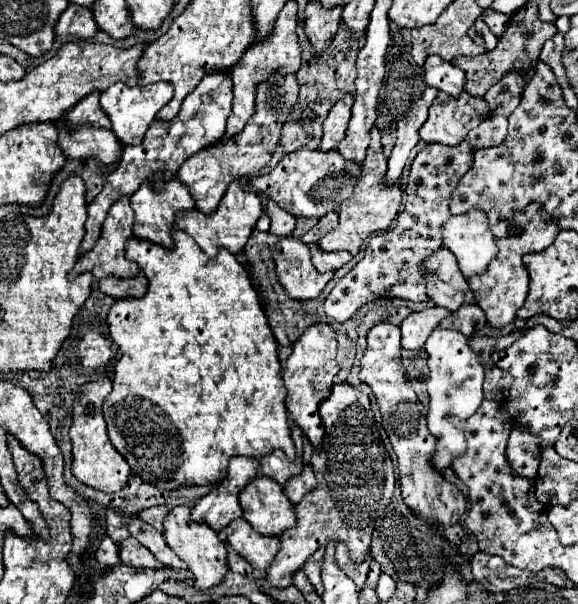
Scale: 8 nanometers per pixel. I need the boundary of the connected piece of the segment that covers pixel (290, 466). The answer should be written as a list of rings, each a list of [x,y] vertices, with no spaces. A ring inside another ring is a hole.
[[[292,426],[292,440],[296,444],[296,458],[290,462],[284,452],[272,452],[262,458],[262,474],[276,480],[280,486],[284,486],[292,476],[300,474],[304,464],[302,464],[302,432],[298,426]]]

